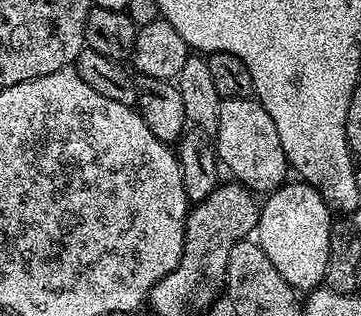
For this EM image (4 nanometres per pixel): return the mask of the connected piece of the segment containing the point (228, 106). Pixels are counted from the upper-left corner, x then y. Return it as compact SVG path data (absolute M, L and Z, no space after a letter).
M232 98L231 100L223 100L220 106L220 122L212 136L212 143L221 167L225 171L227 168L234 175L231 177L237 183L243 184L245 188L249 188L251 193L269 194L287 183L288 165L284 146L280 146L280 134L276 134L276 126L272 123L272 118L268 118L268 110L264 110L264 106L258 103L257 99Z

